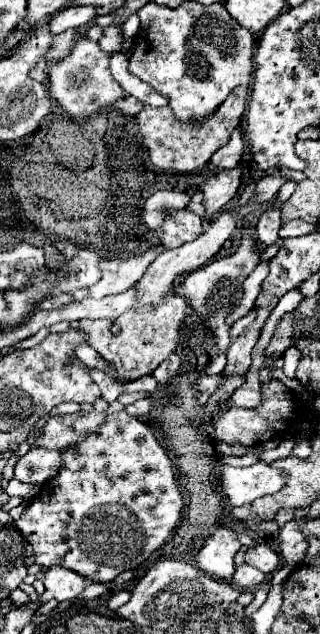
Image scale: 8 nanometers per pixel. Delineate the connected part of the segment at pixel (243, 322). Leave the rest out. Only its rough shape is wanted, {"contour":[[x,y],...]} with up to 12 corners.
{"contour":[[252,310],[238,318],[230,328],[230,340],[234,342],[244,328],[254,324]]}

